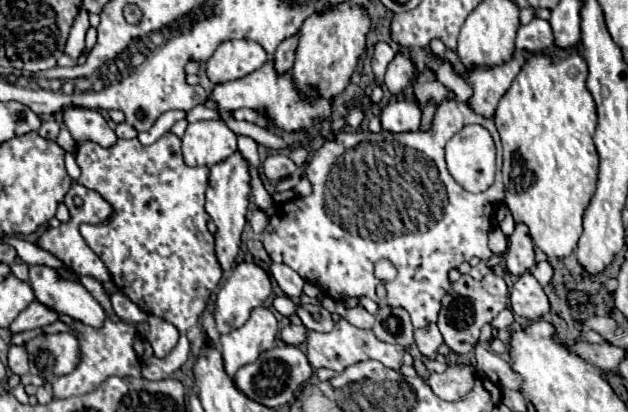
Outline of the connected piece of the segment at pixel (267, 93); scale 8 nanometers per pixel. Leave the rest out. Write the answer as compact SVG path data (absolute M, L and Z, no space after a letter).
M267 62L261 70L255 70L239 80L231 80L225 84L215 84L213 92L209 96L211 102L217 104L217 114L221 118L231 116L235 110L239 108L253 108L253 110L265 110L267 116L273 120L273 124L285 132L295 132L307 126L313 126L317 118L327 118L331 114L331 102L325 98L315 98L313 102L303 100L297 90L293 88L291 82L291 74L285 76L277 76L273 66Z

